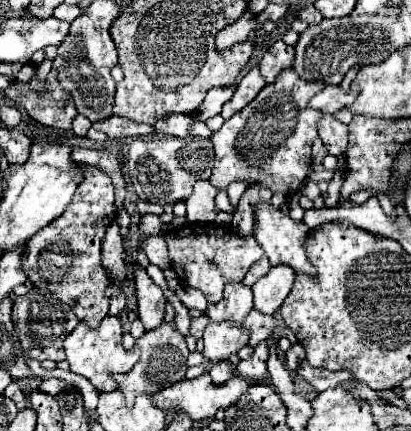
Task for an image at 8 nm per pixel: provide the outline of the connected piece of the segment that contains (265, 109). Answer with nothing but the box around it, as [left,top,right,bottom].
[210,69,324,195]

